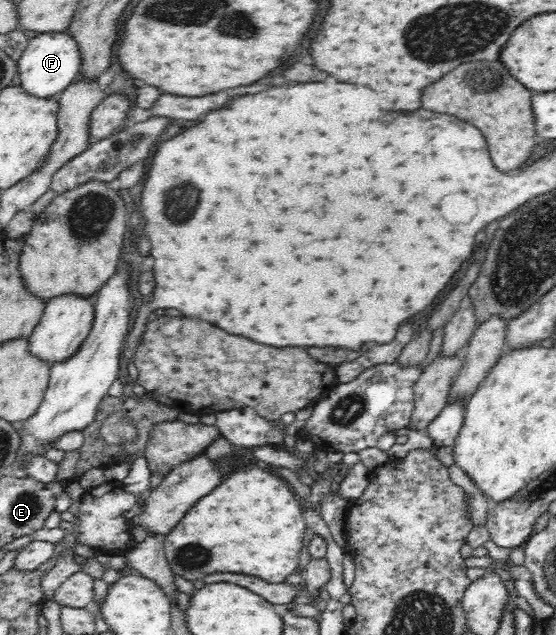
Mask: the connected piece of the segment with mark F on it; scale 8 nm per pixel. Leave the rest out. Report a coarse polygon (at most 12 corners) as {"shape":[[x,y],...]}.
{"shape":[[66,31],[29,39],[22,88],[51,97],[78,78],[79,44]]}

